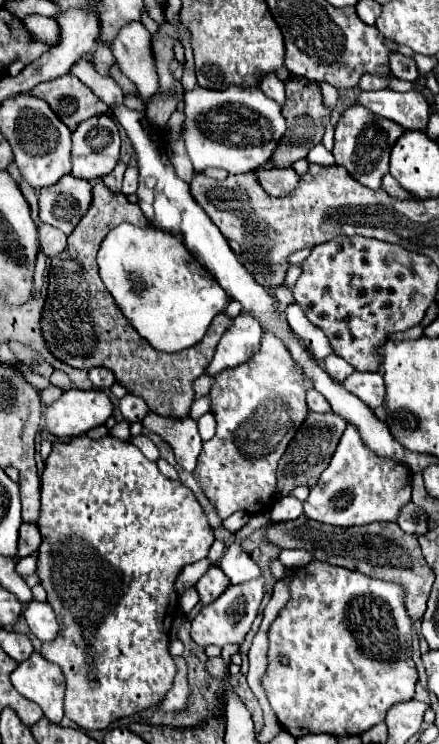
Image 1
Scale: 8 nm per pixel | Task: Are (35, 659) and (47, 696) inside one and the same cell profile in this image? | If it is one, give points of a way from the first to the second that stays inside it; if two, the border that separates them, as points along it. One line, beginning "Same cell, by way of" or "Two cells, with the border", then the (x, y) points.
Same cell, by way of (38, 686)

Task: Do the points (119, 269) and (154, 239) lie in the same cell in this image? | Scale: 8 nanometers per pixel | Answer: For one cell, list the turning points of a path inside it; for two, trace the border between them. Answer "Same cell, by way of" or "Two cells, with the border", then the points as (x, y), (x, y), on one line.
Same cell, by way of (116, 262)

